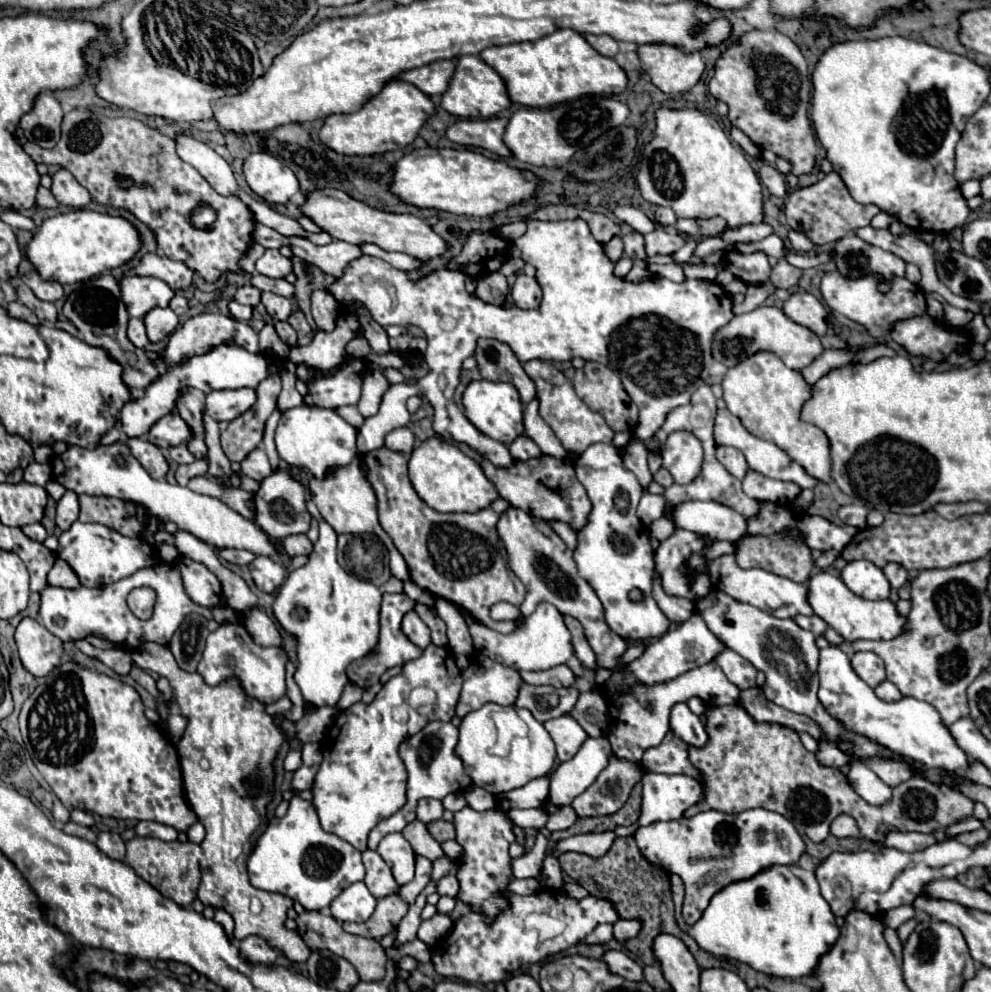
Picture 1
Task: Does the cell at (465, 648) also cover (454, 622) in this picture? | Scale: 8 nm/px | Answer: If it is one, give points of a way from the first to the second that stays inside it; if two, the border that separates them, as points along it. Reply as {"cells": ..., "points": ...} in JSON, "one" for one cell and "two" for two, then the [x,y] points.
{"cells":"one","points":[[462,629]]}

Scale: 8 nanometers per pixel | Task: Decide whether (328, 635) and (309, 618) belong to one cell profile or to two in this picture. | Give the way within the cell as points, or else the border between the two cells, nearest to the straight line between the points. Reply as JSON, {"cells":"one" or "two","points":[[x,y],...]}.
{"cells":"one","points":[[314,630]]}

